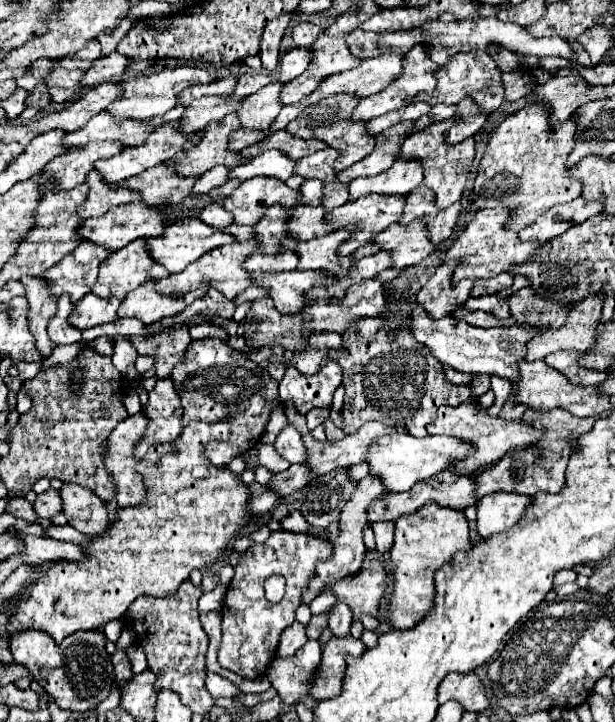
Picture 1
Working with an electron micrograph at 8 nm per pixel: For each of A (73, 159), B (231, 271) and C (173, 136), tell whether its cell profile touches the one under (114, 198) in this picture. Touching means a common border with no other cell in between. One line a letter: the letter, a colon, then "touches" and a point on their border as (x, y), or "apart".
A: touches (86, 174)
B: apart
C: touches (104, 177)

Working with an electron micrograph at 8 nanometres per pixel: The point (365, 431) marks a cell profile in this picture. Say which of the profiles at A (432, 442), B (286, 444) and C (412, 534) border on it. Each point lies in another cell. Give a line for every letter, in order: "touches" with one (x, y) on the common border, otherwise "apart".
A: touches (377, 440)
B: touches (306, 448)
C: apart

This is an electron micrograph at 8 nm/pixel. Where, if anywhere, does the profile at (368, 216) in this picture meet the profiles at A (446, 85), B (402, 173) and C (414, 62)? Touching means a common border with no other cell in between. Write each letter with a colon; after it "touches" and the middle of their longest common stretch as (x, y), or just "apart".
A: apart
B: touches (378, 194)
C: apart

